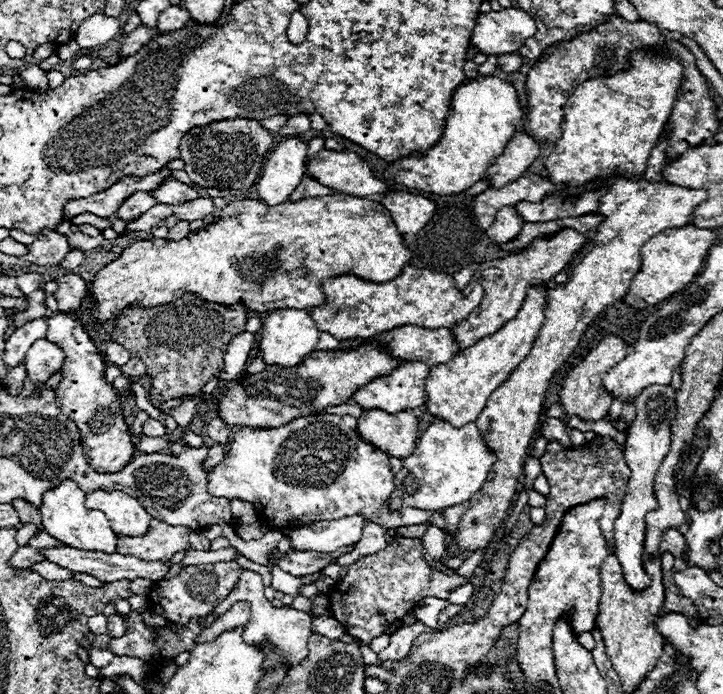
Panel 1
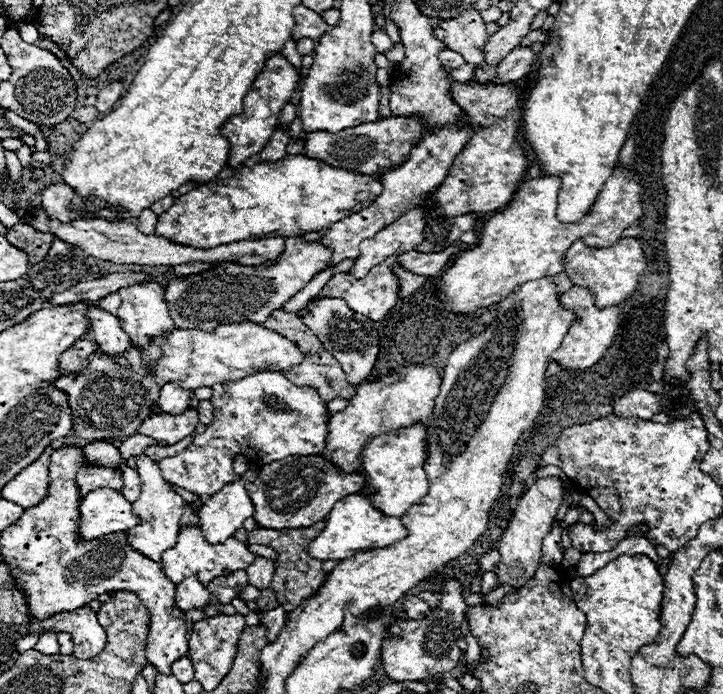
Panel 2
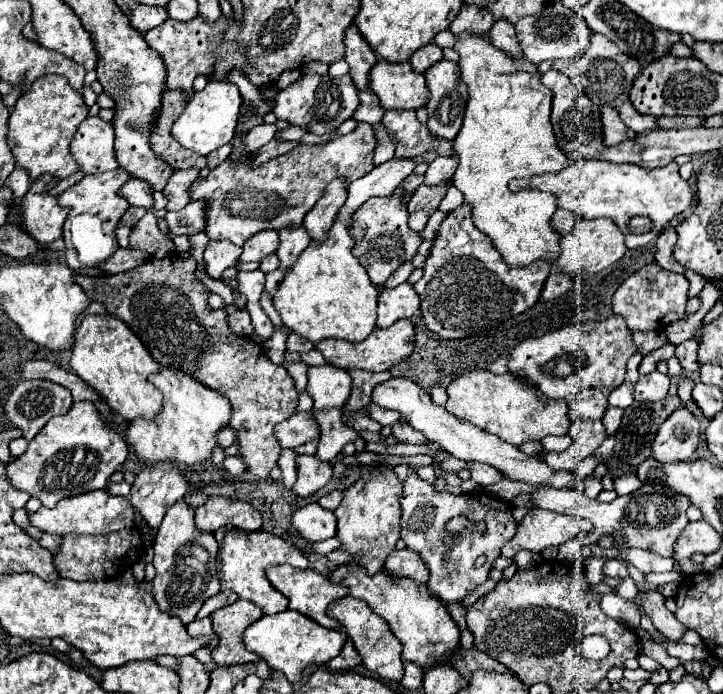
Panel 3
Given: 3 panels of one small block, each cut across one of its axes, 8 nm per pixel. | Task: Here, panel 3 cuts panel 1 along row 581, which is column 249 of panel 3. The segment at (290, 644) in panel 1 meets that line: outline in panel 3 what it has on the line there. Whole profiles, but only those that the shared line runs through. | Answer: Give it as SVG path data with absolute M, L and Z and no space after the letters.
M276 230L258 232L250 240L246 240L240 260L242 262L260 262L264 256L274 254L276 250L278 250L278 232Z

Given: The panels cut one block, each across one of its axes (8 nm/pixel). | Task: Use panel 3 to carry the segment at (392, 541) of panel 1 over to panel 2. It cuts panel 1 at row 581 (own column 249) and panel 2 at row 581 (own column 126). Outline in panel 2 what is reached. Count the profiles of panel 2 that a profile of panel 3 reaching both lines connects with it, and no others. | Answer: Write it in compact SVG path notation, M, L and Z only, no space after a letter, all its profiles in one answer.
M324 520L316 522L312 528L284 528L284 530L274 530L274 528L260 528L256 526L254 530L248 532L248 542L254 544L262 544L272 548L278 554L278 560L274 562L274 576L272 576L272 590L276 594L276 602L278 606L284 608L286 612L286 620L290 618L290 612L296 610L302 600L306 600L308 596L314 596L320 588L320 584L326 582L326 572L322 570L322 560L314 560L308 554L308 544L320 534L320 530L324 528Z

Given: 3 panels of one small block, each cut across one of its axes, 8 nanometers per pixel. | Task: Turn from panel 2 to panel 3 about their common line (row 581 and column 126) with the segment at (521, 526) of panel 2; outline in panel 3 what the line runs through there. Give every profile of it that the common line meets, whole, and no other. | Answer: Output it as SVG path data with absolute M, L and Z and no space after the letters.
M106 490L86 492L74 498L60 500L56 508L40 508L36 514L30 516L30 524L48 532L48 534L110 534L120 532L124 528L136 526L136 510L124 496L112 496Z

